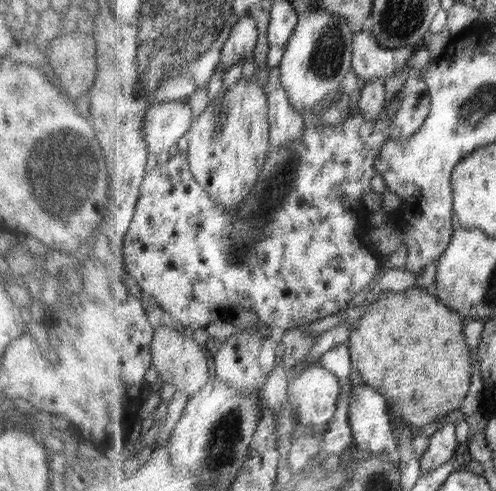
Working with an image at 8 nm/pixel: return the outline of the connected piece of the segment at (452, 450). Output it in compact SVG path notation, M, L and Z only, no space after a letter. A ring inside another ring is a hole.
M445 422L439 426L437 432L430 438L430 443L420 458L420 467L423 472L430 472L434 468L449 462L456 455L457 422Z

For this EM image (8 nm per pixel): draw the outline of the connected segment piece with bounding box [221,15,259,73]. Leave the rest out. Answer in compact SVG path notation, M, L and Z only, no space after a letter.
M250 15L243 17L231 33L232 35L222 51L223 73L233 64L244 63L247 58L251 58L253 50L257 46L257 38L259 38L257 22Z

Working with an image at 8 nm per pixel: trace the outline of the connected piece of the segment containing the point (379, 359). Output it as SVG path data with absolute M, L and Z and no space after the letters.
M419 287L401 292L387 290L351 331L347 344L351 369L357 370L365 384L381 393L399 420L420 431L422 426L444 419L449 412L461 408L468 399L472 388L473 352L464 331L465 323L457 311Z

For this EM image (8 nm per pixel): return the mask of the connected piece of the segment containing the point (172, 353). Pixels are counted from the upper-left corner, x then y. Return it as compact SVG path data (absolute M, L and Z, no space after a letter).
M159 325L154 331L152 342L152 362L156 371L165 383L173 385L176 393L183 393L191 398L201 393L203 387L210 382L209 358L210 354L205 345L199 344L193 335L183 329Z

